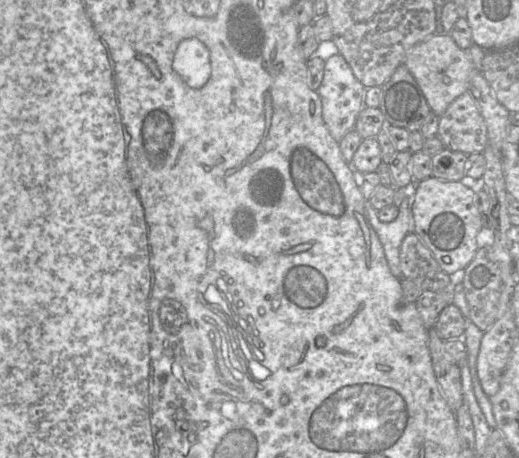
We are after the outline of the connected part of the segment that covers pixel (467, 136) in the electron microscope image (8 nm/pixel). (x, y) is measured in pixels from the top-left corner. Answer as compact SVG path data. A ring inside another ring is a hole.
M469 91L452 101L439 117L437 137L452 151L467 155L484 151L489 143L487 126Z

